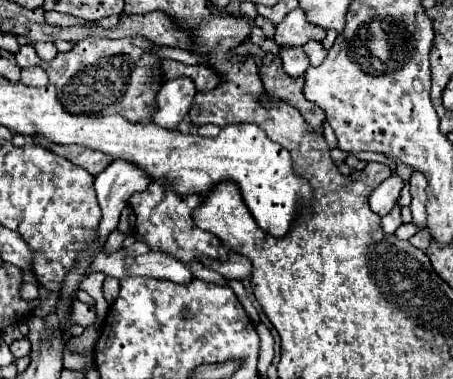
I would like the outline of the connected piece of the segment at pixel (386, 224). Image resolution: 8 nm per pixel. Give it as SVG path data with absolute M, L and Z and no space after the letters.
M394 205L394 209L382 217L382 229L384 229L384 233L394 233L400 225L402 225L400 205Z

